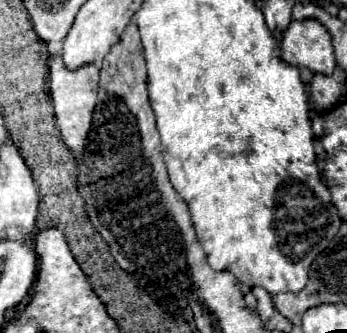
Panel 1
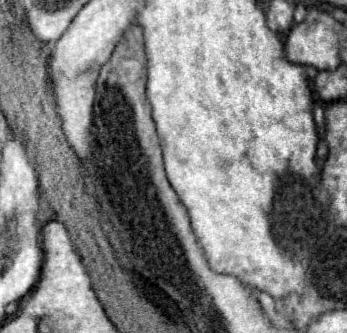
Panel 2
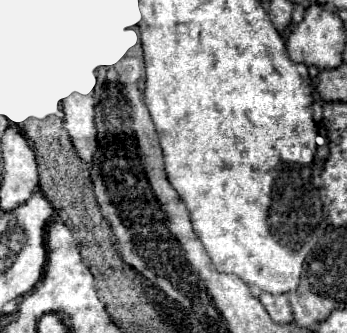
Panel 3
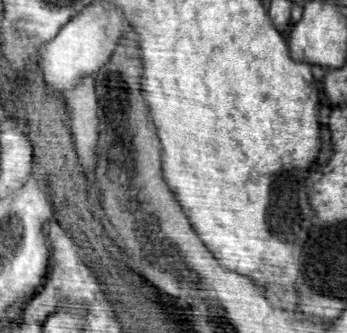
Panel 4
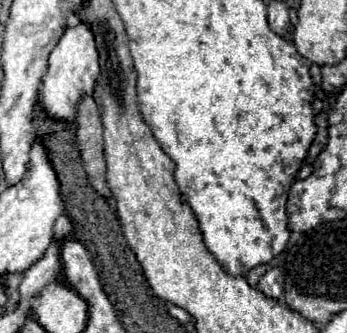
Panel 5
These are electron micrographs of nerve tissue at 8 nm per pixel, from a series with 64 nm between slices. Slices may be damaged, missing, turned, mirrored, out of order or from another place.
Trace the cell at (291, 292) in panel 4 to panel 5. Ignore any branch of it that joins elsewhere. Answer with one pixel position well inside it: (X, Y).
(272, 284)

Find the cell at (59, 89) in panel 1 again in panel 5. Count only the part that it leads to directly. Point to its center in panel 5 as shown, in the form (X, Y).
(89, 123)

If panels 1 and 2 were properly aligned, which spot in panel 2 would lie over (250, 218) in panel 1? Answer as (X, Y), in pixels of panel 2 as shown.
(249, 228)

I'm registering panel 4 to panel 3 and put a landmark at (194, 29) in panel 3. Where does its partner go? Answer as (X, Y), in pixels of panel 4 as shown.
(195, 34)

